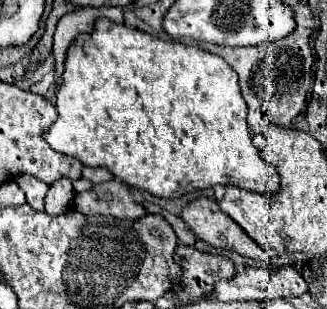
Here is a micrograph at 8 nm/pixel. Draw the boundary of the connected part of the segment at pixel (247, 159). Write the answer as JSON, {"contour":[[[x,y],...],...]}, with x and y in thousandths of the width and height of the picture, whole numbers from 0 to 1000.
{"contour":[[[294,58],[287,91],[275,110],[239,110],[232,129],[220,136],[208,175],[202,175],[202,214],[196,214],[196,239],[190,239],[190,265],[177,272],[171,291],[171,356],[177,356],[177,382],[159,395],[159,408],[135,427],[135,453],[165,472],[171,492],[226,505],[239,518],[257,524],[257,537],[318,537],[330,544],[349,576],[373,583],[379,595],[422,608],[422,615],[446,615],[471,634],[495,634],[495,641],[544,641],[569,621],[587,615],[624,615],[661,595],[716,595],[771,621],[795,621],[795,628],[826,628],[838,634],[838,621],[850,621],[850,550],[832,544],[801,505],[795,485],[771,466],[771,427],[752,401],[752,330],[740,317],[734,298],[734,272],[728,272],[728,246],[716,239],[716,227],[661,175],[624,168],[612,155],[593,149],[569,149],[550,136],[508,136],[489,129],[453,104],[434,104],[410,84],[391,78],[355,78],[330,58]]]}

